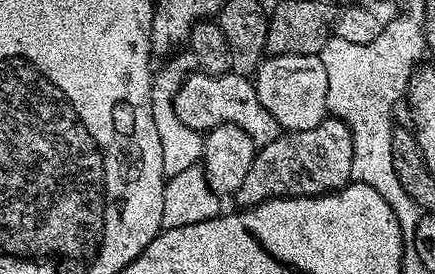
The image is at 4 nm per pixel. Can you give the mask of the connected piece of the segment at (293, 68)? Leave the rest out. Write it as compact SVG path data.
M274 54L266 57L255 71L257 98L275 116L282 131L315 128L327 116L329 85L327 68L316 54Z

